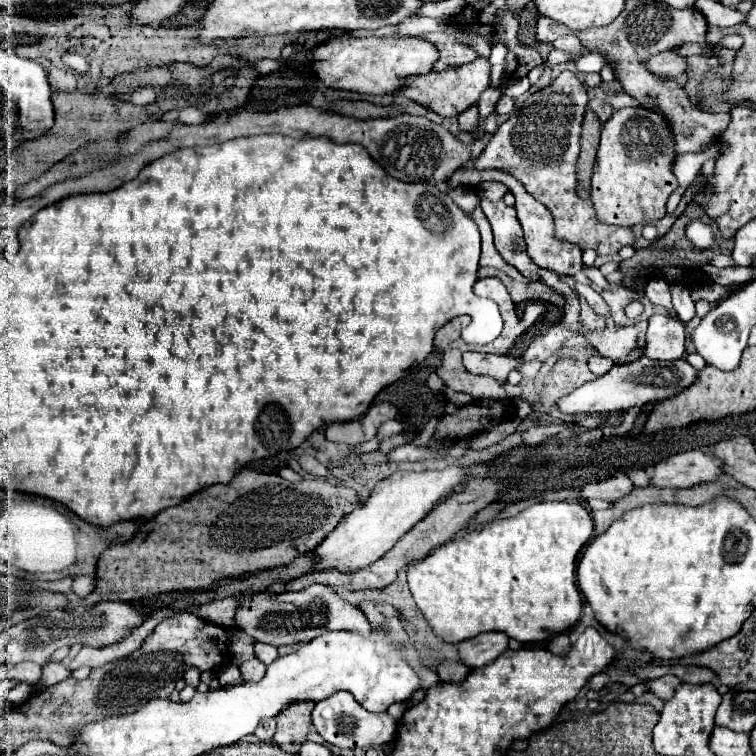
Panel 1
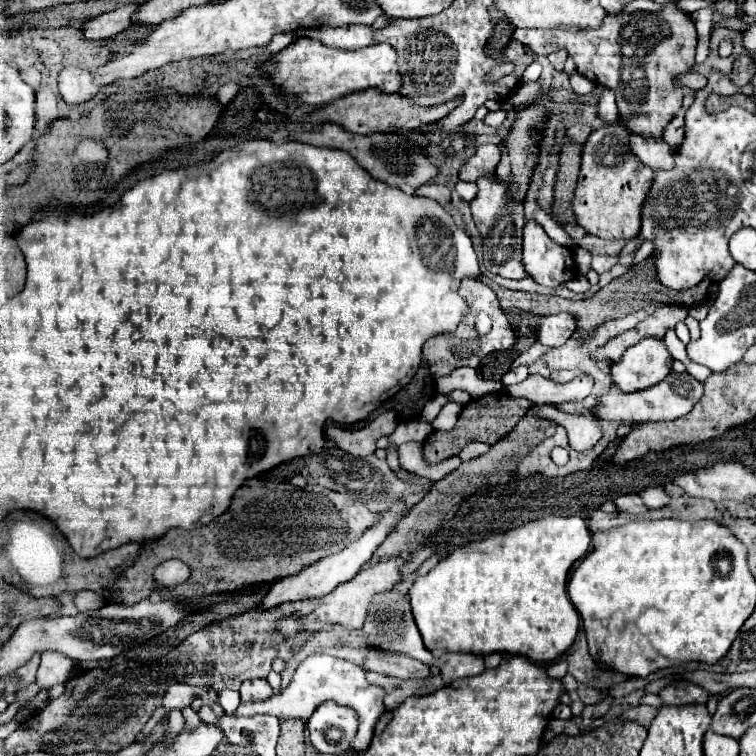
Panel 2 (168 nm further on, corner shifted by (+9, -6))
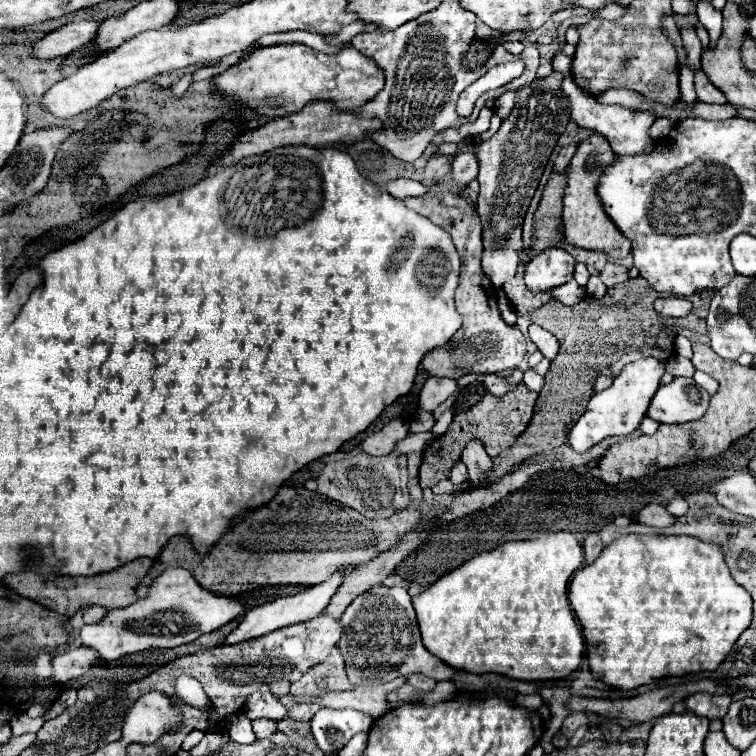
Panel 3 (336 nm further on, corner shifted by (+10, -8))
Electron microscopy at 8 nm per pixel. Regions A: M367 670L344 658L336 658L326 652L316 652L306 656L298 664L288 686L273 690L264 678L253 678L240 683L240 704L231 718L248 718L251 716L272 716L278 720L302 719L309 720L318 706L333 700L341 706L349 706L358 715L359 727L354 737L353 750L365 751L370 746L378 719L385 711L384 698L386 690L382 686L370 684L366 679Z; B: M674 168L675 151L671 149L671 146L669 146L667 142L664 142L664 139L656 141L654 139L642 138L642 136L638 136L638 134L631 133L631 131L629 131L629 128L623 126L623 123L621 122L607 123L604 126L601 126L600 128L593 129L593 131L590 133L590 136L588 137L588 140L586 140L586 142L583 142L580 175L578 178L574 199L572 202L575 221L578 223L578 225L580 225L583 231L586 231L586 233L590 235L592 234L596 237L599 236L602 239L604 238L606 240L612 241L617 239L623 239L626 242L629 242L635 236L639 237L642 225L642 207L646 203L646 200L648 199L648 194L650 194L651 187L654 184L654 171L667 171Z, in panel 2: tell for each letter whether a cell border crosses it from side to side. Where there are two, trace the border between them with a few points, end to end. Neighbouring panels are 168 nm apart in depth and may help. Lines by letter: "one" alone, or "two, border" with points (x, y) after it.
A: two, border (274, 690), (264, 700), (241, 701)
B: two, border (632, 133), (629, 142), (631, 151), (653, 171)

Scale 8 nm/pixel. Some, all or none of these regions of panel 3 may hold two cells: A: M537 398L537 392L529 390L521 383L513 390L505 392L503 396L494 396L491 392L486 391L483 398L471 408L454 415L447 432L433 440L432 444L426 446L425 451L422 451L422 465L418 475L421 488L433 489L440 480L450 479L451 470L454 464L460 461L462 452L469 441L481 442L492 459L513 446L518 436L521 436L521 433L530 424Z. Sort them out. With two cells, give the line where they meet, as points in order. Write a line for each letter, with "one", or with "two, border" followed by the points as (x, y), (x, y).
A: one

